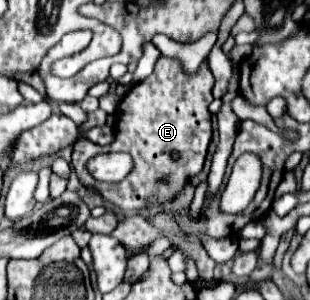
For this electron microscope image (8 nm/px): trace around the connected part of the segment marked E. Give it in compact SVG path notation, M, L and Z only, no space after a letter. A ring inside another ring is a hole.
M162 56L156 62L156 68L152 72L152 76L148 76L144 82L136 84L130 88L130 92L126 96L122 96L114 118L116 118L116 138L110 146L98 146L86 138L80 138L74 144L74 152L72 152L72 168L76 170L80 182L84 186L94 186L96 190L100 190L102 198L112 202L114 206L118 206L120 210L142 210L142 208L154 208L154 206L162 206L166 202L172 202L186 186L186 182L196 176L202 166L204 166L204 158L206 158L206 150L212 138L212 114L208 110L212 98L212 88L214 88L214 74L210 72L208 62L202 62L202 66L194 72L194 74L182 74L182 66L178 66L178 62L174 62L174 58L166 58ZM104 152L128 152L134 160L132 172L122 180L122 182L100 182L96 180L92 174L88 174L86 164L90 158L104 154Z

